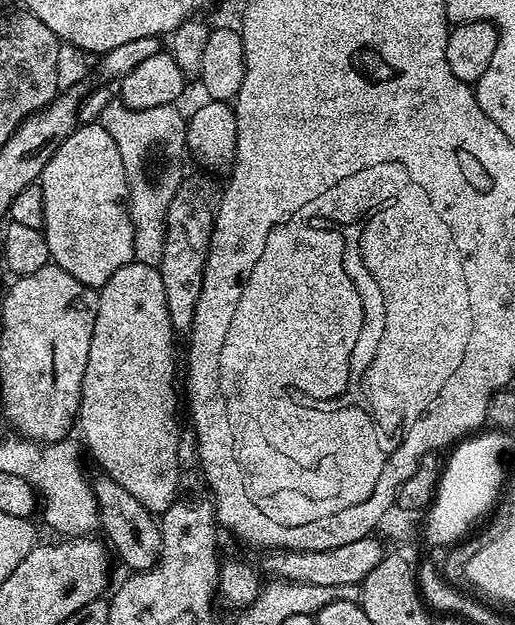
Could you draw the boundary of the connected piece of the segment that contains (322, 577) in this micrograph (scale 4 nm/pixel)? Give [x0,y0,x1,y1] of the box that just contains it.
[264,533,385,585]

